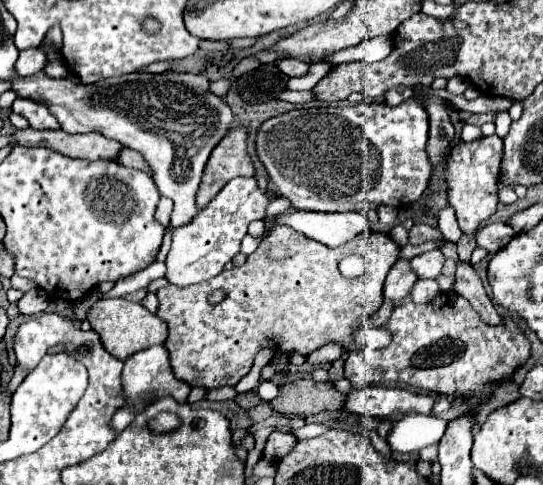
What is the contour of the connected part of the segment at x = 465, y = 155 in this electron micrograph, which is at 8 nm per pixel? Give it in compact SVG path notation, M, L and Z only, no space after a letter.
M482 135L476 141L460 141L454 145L446 167L444 167L444 177L448 183L448 203L454 207L458 225L464 235L474 237L498 205L498 173L500 173L500 159L502 159L502 139L498 135Z

